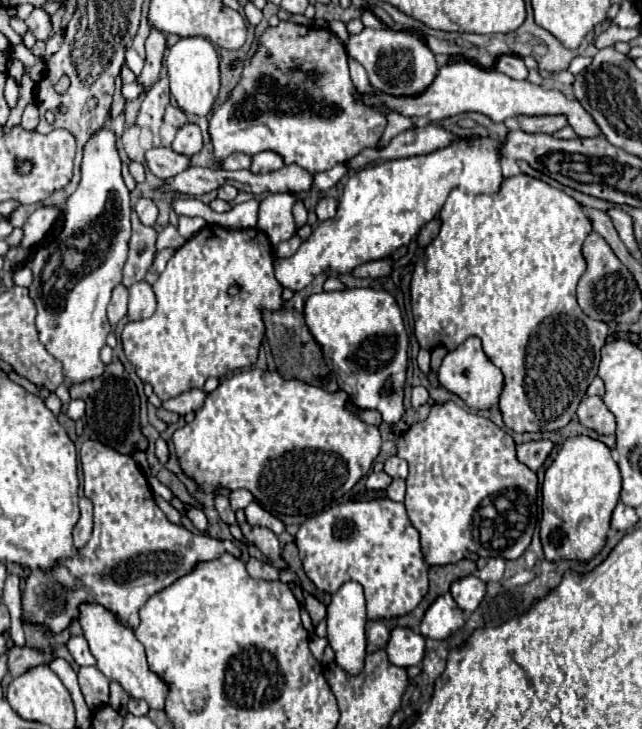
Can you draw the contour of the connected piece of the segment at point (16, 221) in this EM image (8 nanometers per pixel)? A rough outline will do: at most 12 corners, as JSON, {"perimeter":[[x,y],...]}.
{"perimeter":[[35,204],[17,206],[9,214],[11,226],[23,226]]}

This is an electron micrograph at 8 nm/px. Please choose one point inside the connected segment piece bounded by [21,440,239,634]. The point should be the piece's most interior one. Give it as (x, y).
(134, 552)

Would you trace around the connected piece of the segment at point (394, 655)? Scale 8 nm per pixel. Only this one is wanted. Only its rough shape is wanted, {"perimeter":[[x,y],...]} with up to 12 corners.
{"perimeter":[[397,626],[385,650],[391,664],[417,666],[425,638]]}

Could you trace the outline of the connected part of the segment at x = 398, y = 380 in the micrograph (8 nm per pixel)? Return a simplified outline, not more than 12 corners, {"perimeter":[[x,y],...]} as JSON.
{"perimeter":[[373,288],[311,294],[305,322],[359,408],[403,416],[407,332]]}

